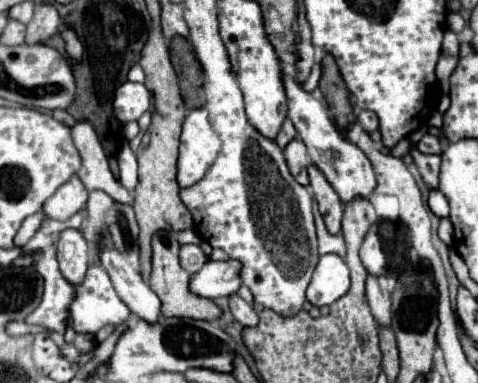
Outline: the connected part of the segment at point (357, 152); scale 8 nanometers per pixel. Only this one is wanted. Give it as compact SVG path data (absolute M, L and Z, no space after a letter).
M285 73L283 75L283 85L285 85L285 93L287 93L287 107L289 107L287 117L293 121L295 129L297 129L297 139L305 143L307 153L311 155L313 163L327 177L327 181L337 191L337 195L341 197L341 201L343 203L351 203L357 197L369 199L371 193L377 187L377 179L375 179L373 165L365 157L365 153L357 145L353 145L337 129L337 125L329 117L329 111L327 111L325 103L317 101L311 93L307 93L299 81L295 81L291 75Z

